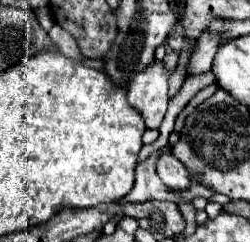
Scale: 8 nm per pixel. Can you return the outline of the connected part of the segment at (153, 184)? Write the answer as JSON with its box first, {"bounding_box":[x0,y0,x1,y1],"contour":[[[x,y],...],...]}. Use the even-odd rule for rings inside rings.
{"bounding_box":[119,146,213,204],"contour":[[[165,146],[161,152],[153,154],[149,160],[137,164],[135,168],[135,184],[133,184],[133,190],[121,198],[119,202],[121,204],[131,204],[131,202],[147,202],[147,200],[167,200],[167,202],[181,202],[181,200],[187,200],[191,202],[193,198],[197,196],[203,196],[203,198],[209,198],[213,196],[213,190],[209,190],[207,186],[199,186],[199,184],[193,184],[193,188],[189,186],[187,190],[183,192],[177,192],[177,190],[169,190],[163,186],[163,182],[157,178],[157,172],[155,172],[155,160],[159,154],[163,152],[171,152],[169,146]]]}

